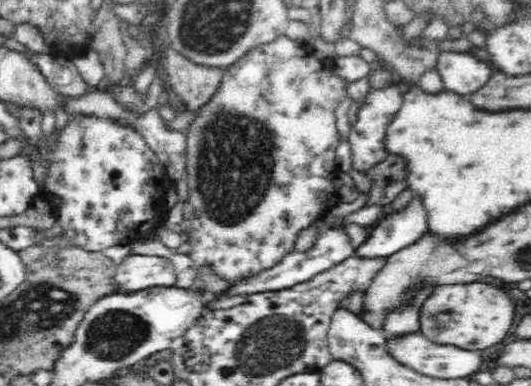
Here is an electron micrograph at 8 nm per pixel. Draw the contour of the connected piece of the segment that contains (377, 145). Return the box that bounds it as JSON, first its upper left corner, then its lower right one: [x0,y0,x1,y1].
[347,84,404,171]

